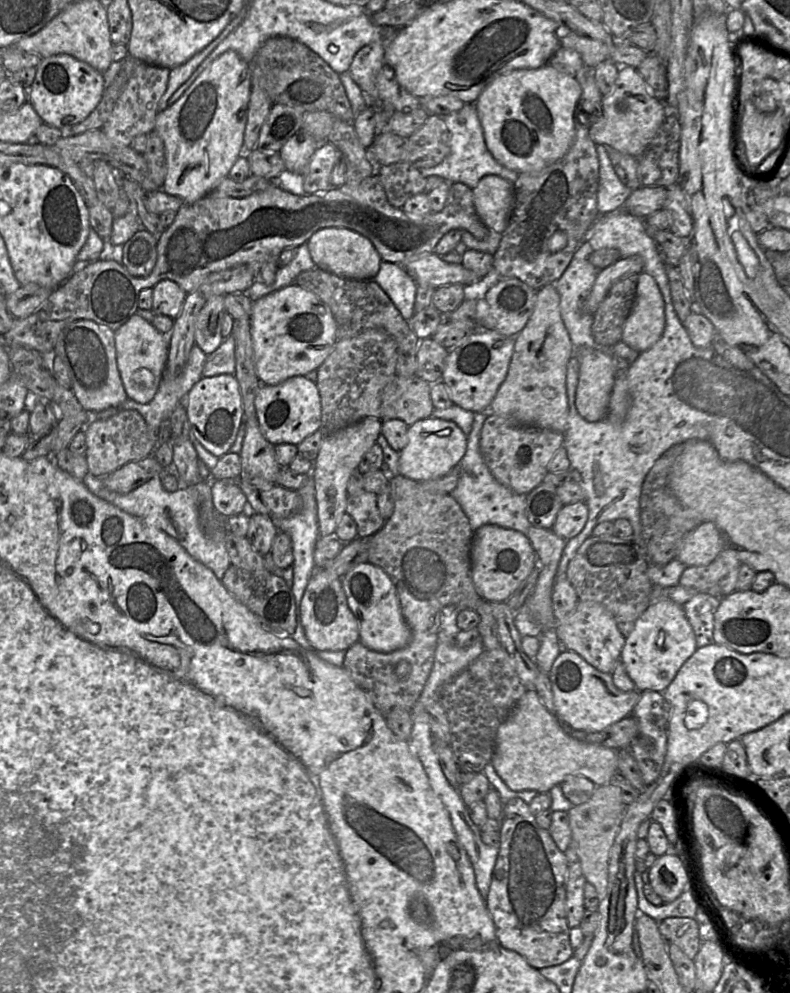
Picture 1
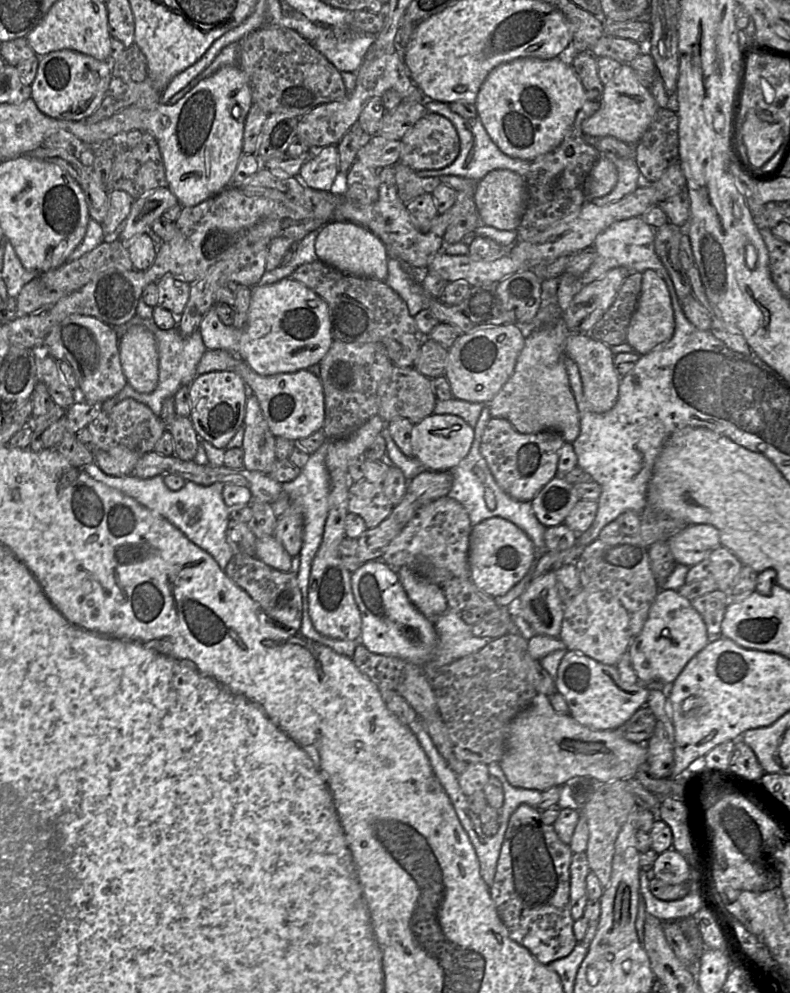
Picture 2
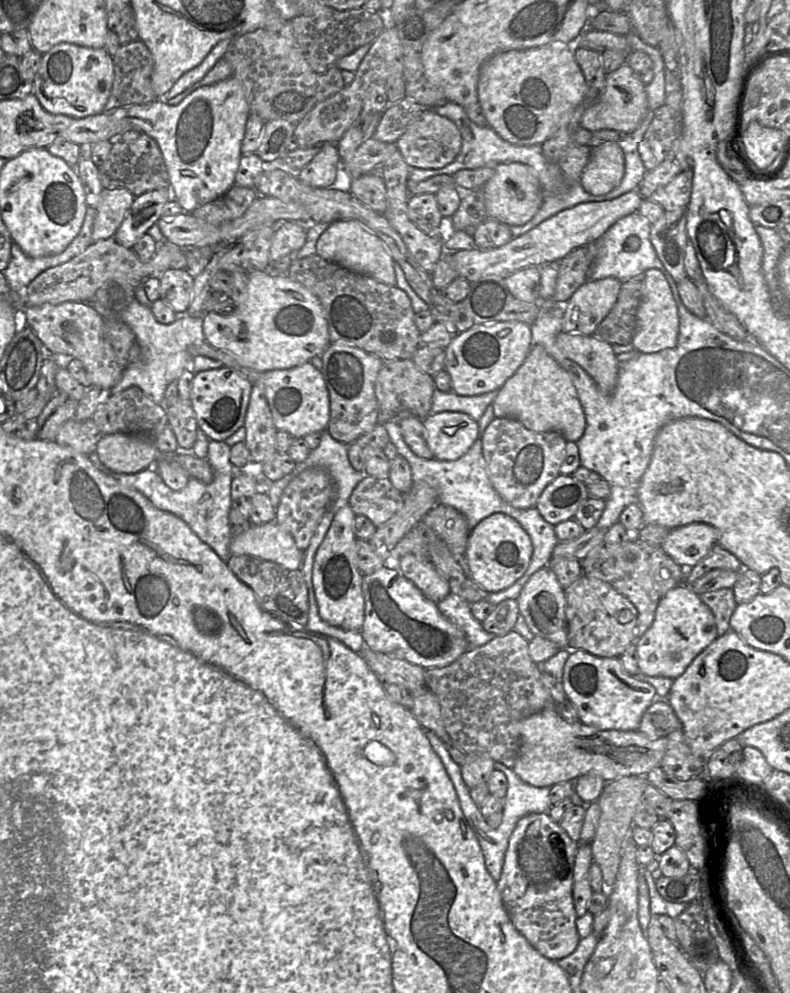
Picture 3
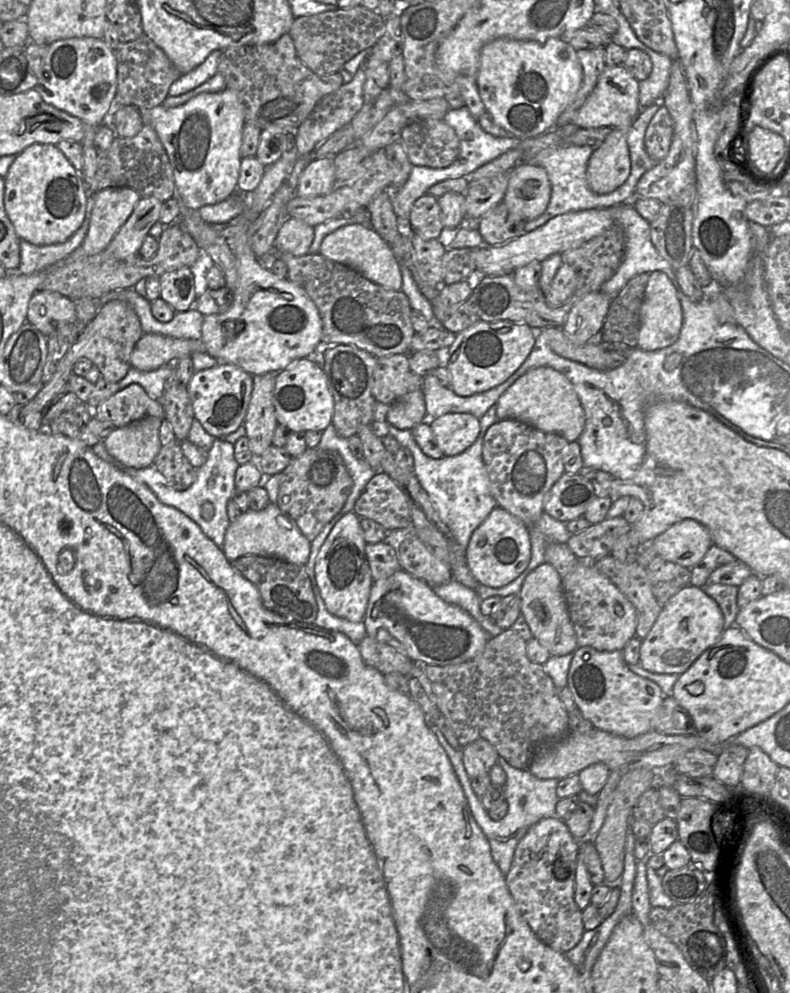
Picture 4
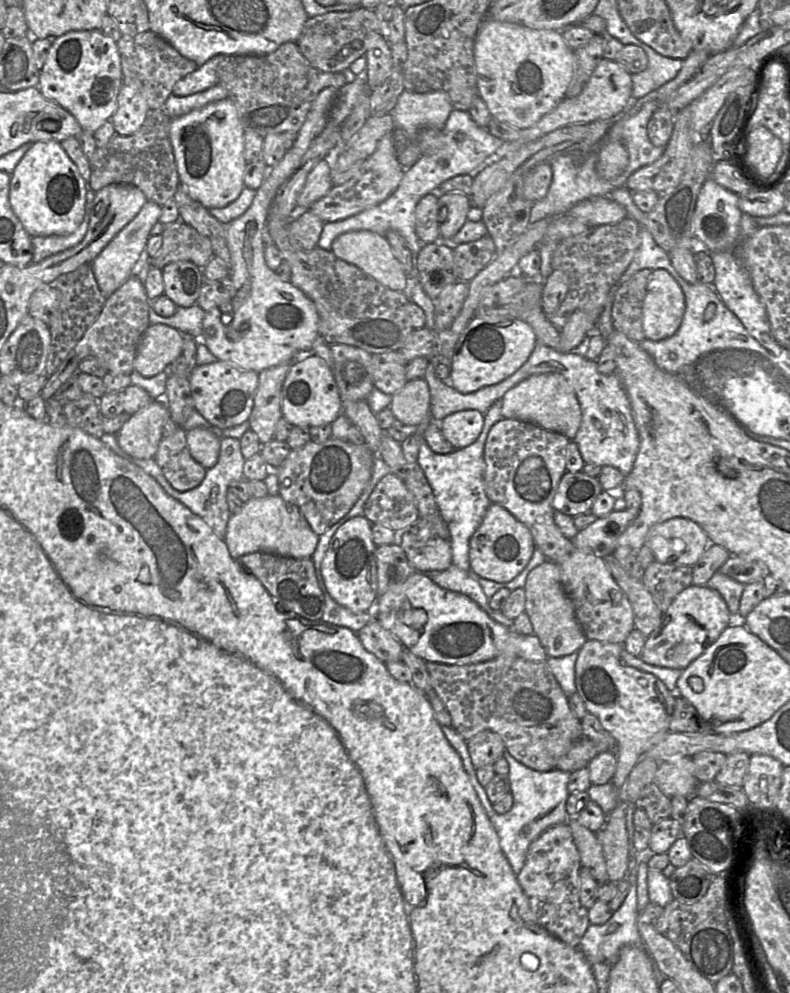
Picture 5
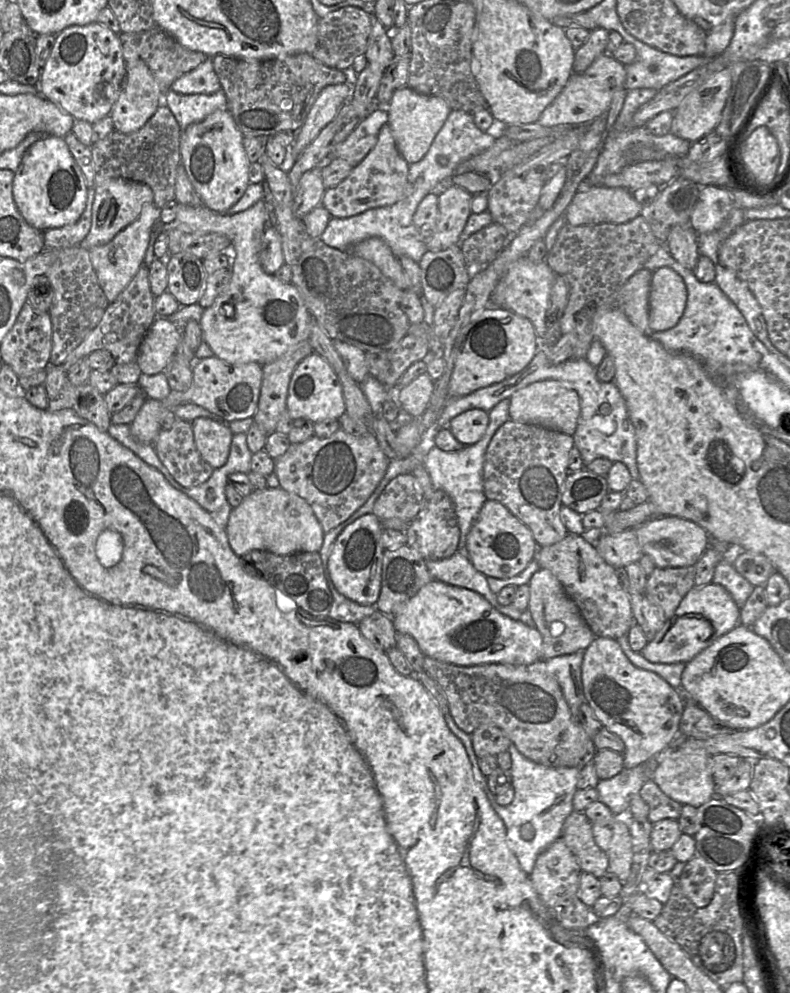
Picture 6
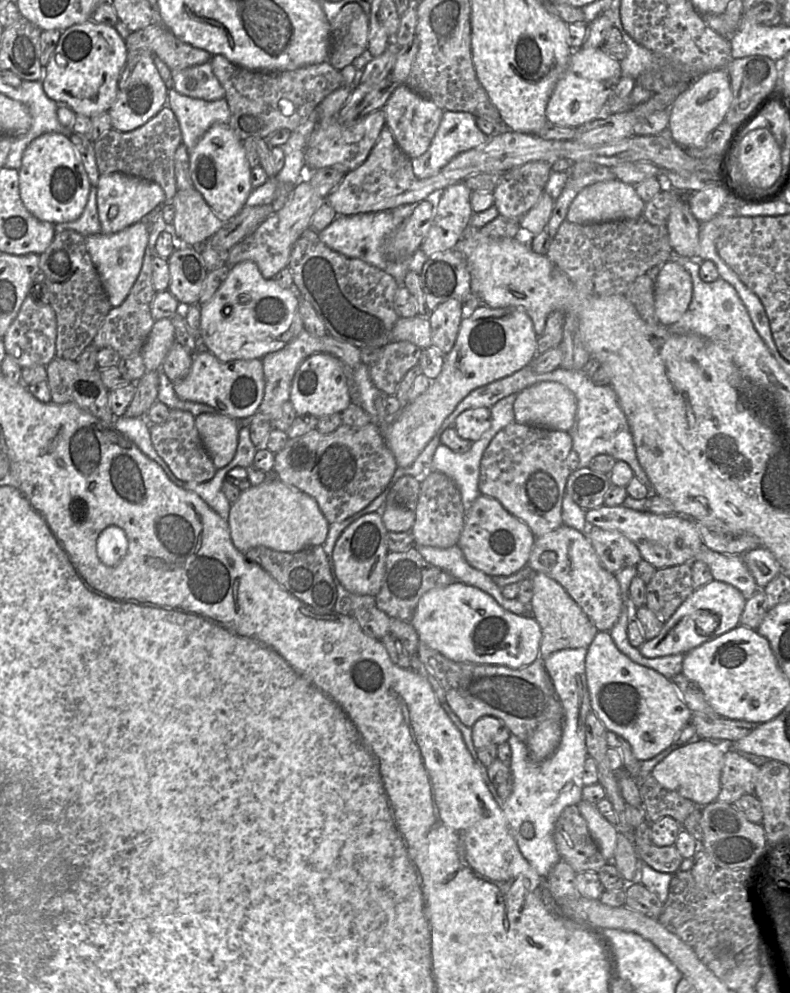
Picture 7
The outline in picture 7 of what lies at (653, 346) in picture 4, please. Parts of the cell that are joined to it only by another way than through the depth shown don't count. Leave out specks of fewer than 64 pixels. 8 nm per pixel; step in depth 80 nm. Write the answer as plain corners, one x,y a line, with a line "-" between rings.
669,260
662,264
654,284
657,322
670,327
683,317
691,303
691,276
677,261

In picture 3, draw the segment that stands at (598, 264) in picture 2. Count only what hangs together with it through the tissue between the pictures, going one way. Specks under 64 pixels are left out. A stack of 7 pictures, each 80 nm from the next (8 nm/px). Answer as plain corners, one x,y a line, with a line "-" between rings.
638,211
620,218
601,236
600,255
590,267
591,280
614,277
622,283
644,273
648,269
657,269
665,279
673,279
667,272
652,245
650,239
651,223

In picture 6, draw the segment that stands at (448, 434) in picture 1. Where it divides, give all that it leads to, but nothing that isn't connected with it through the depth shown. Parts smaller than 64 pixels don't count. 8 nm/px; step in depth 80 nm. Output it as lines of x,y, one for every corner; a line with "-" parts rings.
474,408
460,413
450,420
447,428
464,446
478,442
486,432
489,412

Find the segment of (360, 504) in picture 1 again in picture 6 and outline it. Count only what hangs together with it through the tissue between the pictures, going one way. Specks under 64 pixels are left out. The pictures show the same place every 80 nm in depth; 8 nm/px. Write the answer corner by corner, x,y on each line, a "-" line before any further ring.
412,474
393,478
374,503
372,512
380,521
399,518
410,522
423,505
423,490

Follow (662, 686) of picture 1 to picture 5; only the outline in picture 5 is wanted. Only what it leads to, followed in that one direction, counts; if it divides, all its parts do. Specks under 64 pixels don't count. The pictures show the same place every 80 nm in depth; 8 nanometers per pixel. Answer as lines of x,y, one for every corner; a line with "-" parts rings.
691,585
663,613
660,626
646,638
640,658
652,666
685,670
719,638
732,617
718,591
707,585

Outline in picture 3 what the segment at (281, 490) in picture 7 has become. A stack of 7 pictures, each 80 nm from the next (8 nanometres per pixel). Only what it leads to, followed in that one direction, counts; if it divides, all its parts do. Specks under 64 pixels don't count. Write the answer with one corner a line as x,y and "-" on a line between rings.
276,520
251,525
244,533
232,537
230,553
232,556
249,555
275,562
288,570
301,570
304,560
304,552

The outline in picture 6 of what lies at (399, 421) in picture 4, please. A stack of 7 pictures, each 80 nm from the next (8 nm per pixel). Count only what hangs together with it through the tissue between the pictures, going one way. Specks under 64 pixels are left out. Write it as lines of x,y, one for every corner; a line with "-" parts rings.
424,373
400,389
396,398
400,409
411,417
421,416
430,402
433,382
429,375

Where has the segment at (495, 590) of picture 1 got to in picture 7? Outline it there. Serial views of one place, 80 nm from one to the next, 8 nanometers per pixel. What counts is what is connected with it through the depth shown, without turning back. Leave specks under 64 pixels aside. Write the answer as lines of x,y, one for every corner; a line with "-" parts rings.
480,494
465,512
457,546
473,568
489,577
508,577
527,566
534,540
524,522
511,515
496,499

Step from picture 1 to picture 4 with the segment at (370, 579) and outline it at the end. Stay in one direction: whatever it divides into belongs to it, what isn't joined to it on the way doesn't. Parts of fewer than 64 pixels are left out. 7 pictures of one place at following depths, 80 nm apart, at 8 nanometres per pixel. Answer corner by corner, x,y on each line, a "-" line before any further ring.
403,570
387,579
374,581
363,622
366,635
379,642
388,643
414,663
422,665
451,665
466,662
482,652
491,638
465,610
443,601
426,582

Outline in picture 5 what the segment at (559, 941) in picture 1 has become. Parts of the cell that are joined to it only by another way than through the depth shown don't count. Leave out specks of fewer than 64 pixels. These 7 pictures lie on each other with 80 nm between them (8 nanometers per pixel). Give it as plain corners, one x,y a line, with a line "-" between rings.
567,823
553,826
529,846
517,881
527,897
537,923
569,946
579,945
590,926
588,909
580,903
579,873
581,860

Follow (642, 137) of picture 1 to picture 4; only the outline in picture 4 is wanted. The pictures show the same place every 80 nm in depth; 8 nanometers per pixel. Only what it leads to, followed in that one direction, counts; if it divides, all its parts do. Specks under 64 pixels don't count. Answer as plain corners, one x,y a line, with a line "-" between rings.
623,65
605,67
597,84
578,110
572,124
580,128
631,128
640,114
639,81

